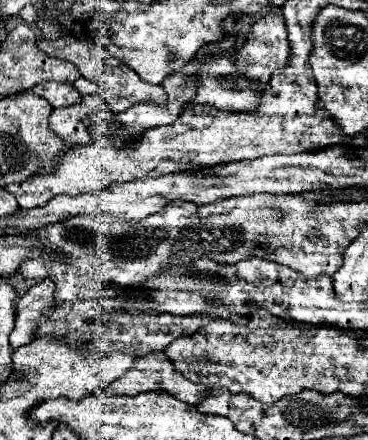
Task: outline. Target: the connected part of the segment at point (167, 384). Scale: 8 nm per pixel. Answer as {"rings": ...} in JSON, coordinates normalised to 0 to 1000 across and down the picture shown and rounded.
{"rings":[[[446,798],[380,811],[337,857],[299,870],[299,884],[315,898],[370,898],[440,884],[473,902],[489,902],[489,911],[511,911],[516,920],[533,920],[565,893],[560,875],[533,875],[495,848],[478,848]]]}

